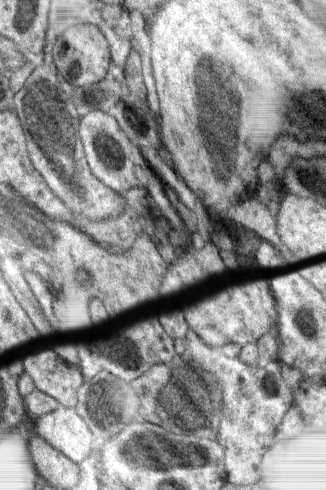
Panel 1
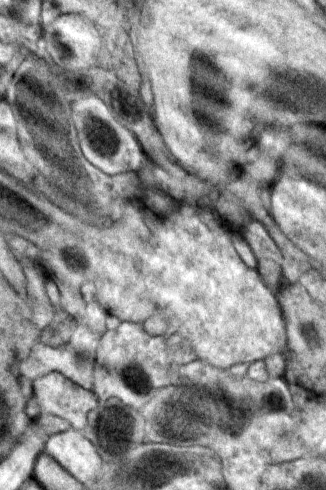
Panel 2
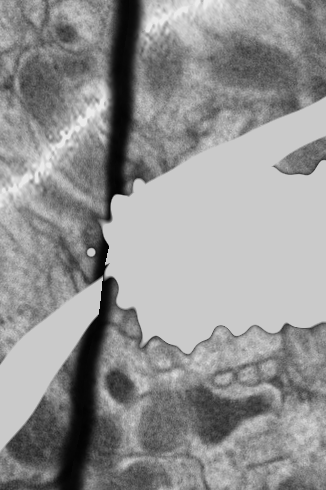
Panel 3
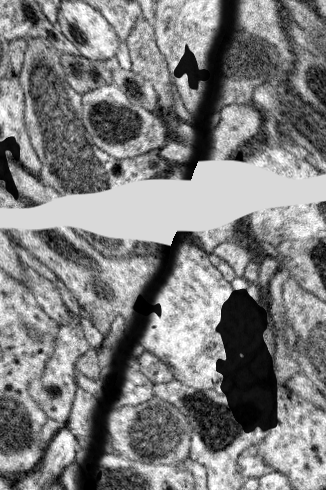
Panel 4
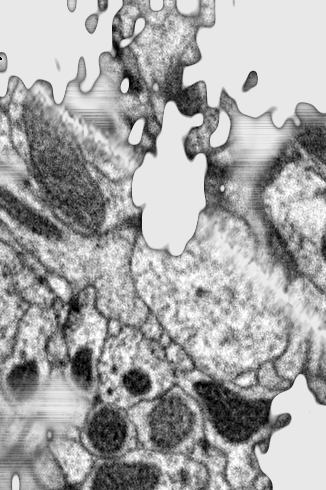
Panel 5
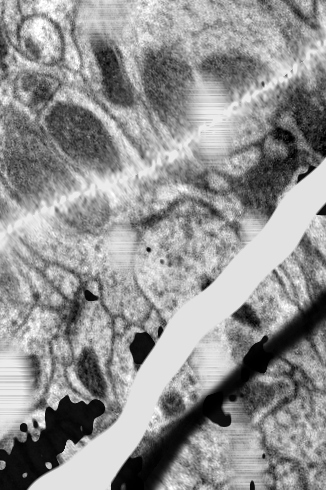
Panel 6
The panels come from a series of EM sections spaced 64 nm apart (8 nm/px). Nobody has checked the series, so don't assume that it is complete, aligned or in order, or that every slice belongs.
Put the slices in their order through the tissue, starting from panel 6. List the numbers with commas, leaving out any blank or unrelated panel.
6, 5, 4, 3, 2, 1

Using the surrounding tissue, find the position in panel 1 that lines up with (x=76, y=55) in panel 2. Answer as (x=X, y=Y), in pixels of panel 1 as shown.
(x=81, y=67)

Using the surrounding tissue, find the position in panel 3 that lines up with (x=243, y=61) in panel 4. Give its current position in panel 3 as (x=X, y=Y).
(x=241, y=65)

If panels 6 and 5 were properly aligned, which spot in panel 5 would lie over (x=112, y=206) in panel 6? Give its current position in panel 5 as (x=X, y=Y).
(x=108, y=212)

